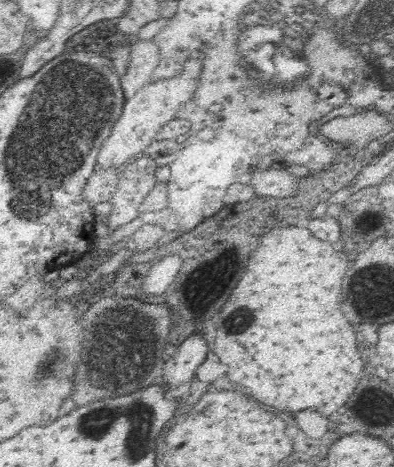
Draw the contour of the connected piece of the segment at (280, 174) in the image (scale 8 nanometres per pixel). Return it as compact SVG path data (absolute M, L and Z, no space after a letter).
M267 169L262 172L253 172L253 176L247 176L251 178L251 186L255 189L255 192L258 196L261 197L277 197L285 198L289 196L295 196L298 192L298 177L291 175L285 169Z

